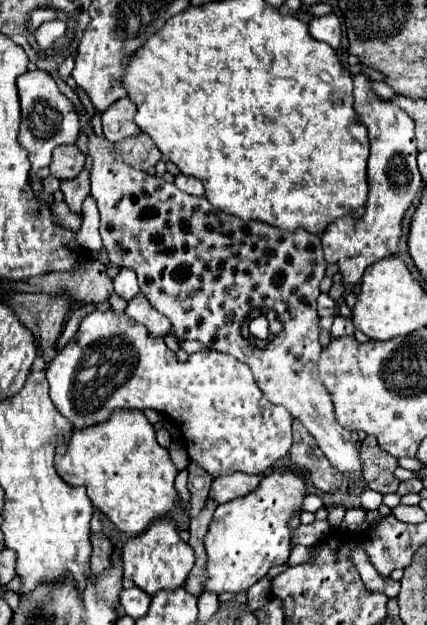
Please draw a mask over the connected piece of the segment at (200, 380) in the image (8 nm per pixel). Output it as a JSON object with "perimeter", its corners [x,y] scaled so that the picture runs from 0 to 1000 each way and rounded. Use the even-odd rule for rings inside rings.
{"perimeter":[[[260,493],[251,499],[222,496],[190,512],[171,544],[133,560],[133,570],[115,579],[110,608],[119,640],[129,643],[133,656],[166,672],[171,685],[199,685],[241,675],[269,653],[358,653],[386,666],[400,666],[429,688],[443,733],[480,749],[499,765],[541,758],[550,752],[578,758],[616,758],[653,733],[672,730],[681,717],[686,666],[672,659],[672,653],[635,646],[621,637],[621,630],[597,614],[578,582],[560,579],[550,570],[504,560],[461,563],[447,566],[438,579],[419,579],[382,541],[354,538],[335,518],[321,518],[293,499],[274,502]]]}

